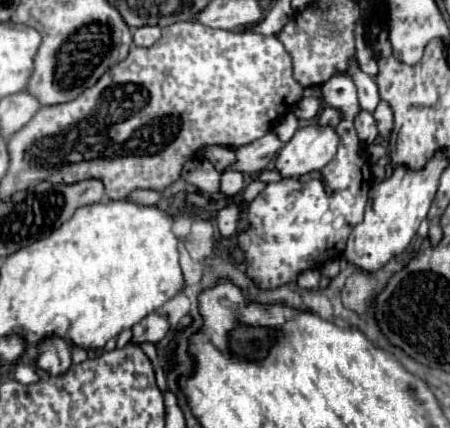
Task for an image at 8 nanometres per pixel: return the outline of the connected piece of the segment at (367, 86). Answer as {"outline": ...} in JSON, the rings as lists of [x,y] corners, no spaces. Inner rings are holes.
{"outline":[[[349,58],[349,64],[347,64],[347,76],[355,82],[357,86],[357,92],[359,92],[359,104],[363,110],[367,112],[373,112],[375,106],[379,104],[379,92],[377,92],[377,84],[371,76],[367,76],[365,72],[361,72],[359,64],[357,64],[357,58]]]}

